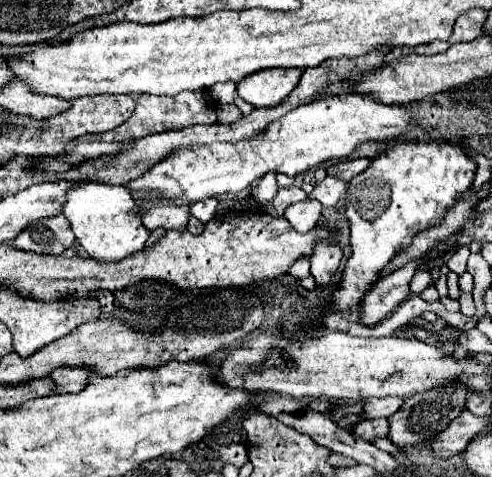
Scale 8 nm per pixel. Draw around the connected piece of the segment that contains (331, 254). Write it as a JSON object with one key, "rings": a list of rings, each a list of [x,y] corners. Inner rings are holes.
{"rings":[[[316,243],[316,249],[312,253],[312,267],[310,267],[310,275],[316,281],[316,287],[326,287],[332,283],[338,267],[340,267],[340,259],[342,259],[342,249],[334,243]]]}

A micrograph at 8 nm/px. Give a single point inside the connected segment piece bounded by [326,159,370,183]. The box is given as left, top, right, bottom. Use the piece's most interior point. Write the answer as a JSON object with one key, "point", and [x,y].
{"point":[344,171]}

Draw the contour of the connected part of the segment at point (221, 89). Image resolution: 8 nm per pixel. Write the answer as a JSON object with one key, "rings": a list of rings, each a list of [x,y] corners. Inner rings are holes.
{"rings":[[[216,83],[210,87],[212,97],[222,105],[222,103],[232,103],[236,97],[236,83]]]}

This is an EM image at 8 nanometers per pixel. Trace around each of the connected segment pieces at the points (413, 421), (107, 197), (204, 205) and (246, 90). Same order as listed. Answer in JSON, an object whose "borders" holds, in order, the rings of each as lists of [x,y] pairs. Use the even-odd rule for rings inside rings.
{"borders":[[[[434,387],[432,391],[424,391],[424,395],[412,395],[404,401],[404,405],[390,417],[390,435],[388,439],[398,445],[416,445],[424,443],[426,439],[432,439],[436,433],[440,433],[452,419],[456,419],[466,405],[466,399],[472,395],[472,391],[464,391],[464,387]]],[[[90,181],[72,187],[66,199],[64,217],[70,221],[76,239],[92,259],[100,263],[114,263],[144,249],[150,233],[142,225],[142,217],[132,211],[134,199],[126,187]]],[[[206,199],[206,201],[200,201],[200,203],[194,203],[190,207],[190,215],[200,219],[202,223],[208,223],[210,219],[216,217],[216,207],[218,207],[218,199]]],[[[300,69],[256,71],[238,83],[238,95],[254,107],[274,107],[296,87],[300,75]]]]}

